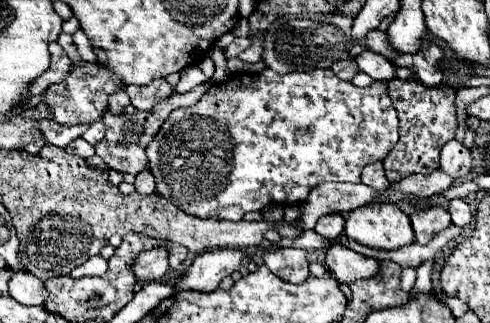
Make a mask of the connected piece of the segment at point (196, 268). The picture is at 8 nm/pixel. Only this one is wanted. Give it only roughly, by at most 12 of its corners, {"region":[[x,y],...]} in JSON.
{"region":[[238,249],[206,251],[174,291],[214,291],[240,269]]}

